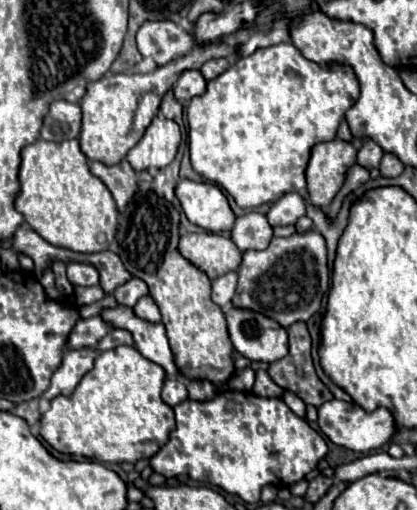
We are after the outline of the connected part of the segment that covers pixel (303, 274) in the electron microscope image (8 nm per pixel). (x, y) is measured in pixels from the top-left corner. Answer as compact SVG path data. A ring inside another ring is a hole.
M310 229L290 237L272 237L268 249L244 253L232 303L236 307L260 311L288 329L296 321L308 321L320 309L322 297L328 291L328 281L326 241L320 231Z

